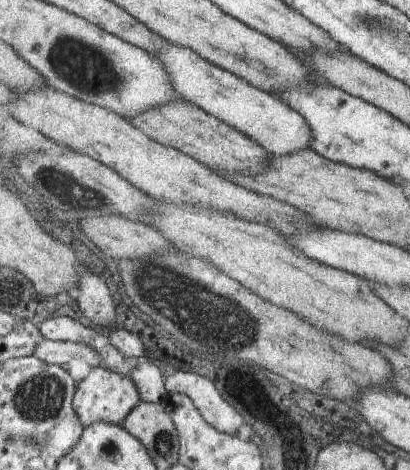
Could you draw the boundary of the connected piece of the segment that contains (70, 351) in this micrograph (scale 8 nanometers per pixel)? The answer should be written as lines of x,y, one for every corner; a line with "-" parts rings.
46,338
45,342
37,348
34,356
39,357
39,360
43,360
43,362
49,362
49,364
60,365
81,358
92,367
105,366
97,351
86,345
85,342
54,341

